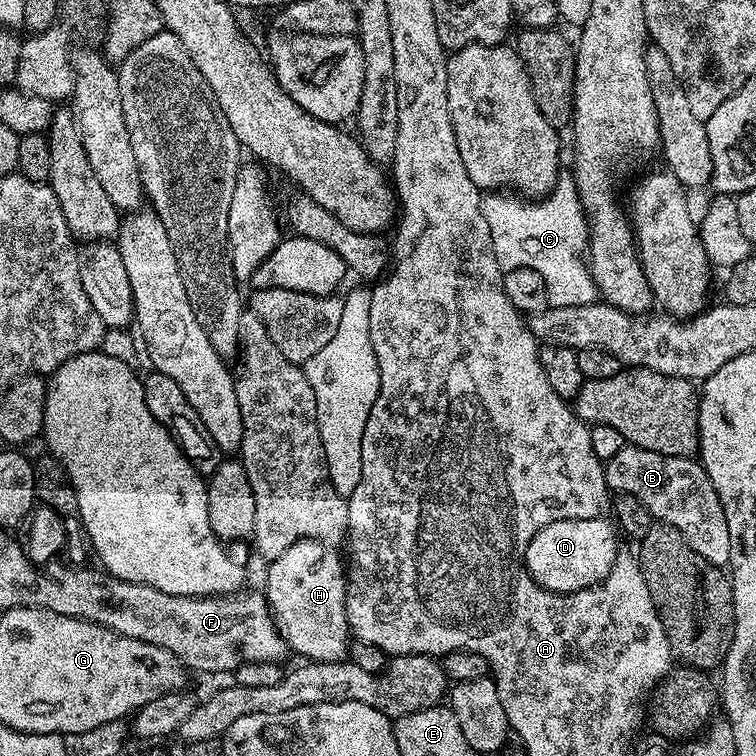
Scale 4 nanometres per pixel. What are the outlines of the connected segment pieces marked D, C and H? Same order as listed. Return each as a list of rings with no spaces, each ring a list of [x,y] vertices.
[[[603,515],[589,520],[559,520],[542,526],[524,551],[524,566],[536,583],[546,592],[577,592],[592,588],[610,574],[618,555],[616,536],[618,528]]]
[[[568,174],[561,175],[555,188],[535,202],[516,194],[504,194],[496,190],[480,201],[482,214],[486,214],[486,226],[490,226],[490,242],[494,246],[498,266],[505,272],[519,268],[538,270],[538,274],[546,278],[551,307],[597,303],[596,283],[582,255],[582,250],[588,247],[590,220],[584,215],[575,179]]]
[[[299,540],[281,554],[278,559],[267,565],[268,581],[262,585],[262,591],[268,597],[268,609],[276,623],[276,629],[288,643],[293,653],[301,652],[308,662],[318,660],[343,660],[348,655],[350,629],[346,618],[344,598],[346,589],[346,564],[336,553],[335,547],[329,546],[323,540]]]

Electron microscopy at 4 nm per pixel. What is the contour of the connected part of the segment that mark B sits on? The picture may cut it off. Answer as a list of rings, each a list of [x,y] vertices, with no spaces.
[[[625,443],[624,448],[618,450],[618,454],[614,454],[614,458],[610,458],[604,464],[604,477],[613,493],[638,498],[638,502],[646,506],[653,521],[674,526],[674,530],[678,530],[690,547],[698,550],[702,558],[706,558],[706,562],[717,566],[727,565],[730,558],[730,530],[726,526],[722,502],[703,464],[686,456],[667,456],[661,452],[639,448],[637,444]]]

